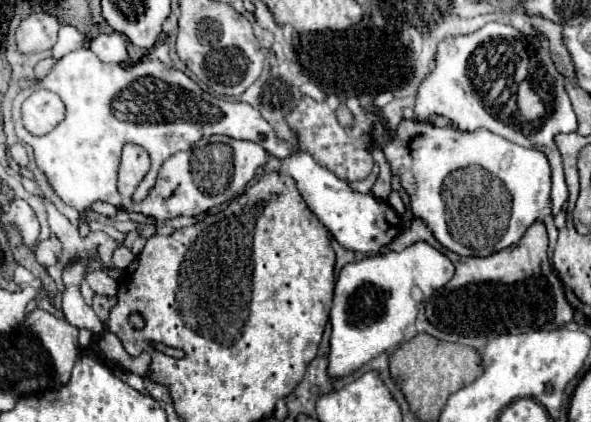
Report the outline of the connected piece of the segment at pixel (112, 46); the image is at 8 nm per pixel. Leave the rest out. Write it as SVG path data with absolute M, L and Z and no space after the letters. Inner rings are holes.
M118 32L112 34L100 34L90 42L90 50L102 60L102 62L114 62L114 64L124 64L128 62L128 52L124 44L124 36Z

